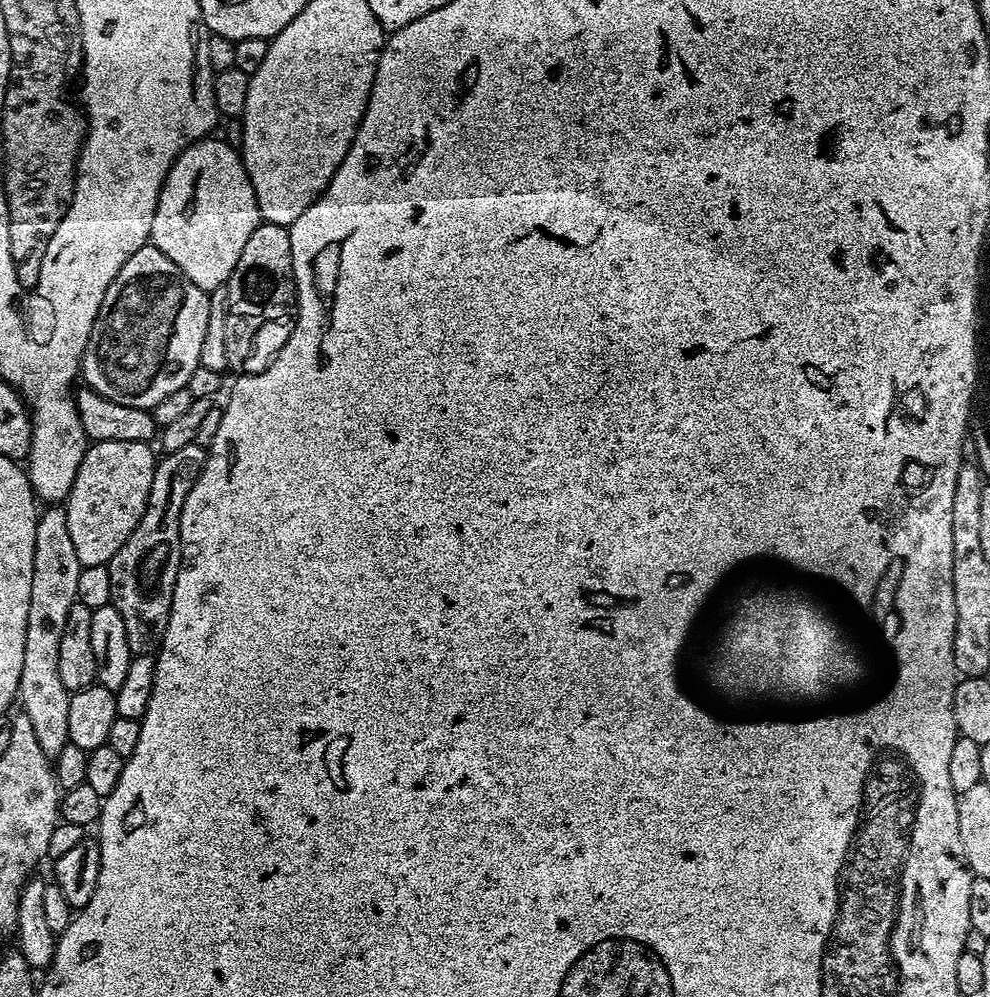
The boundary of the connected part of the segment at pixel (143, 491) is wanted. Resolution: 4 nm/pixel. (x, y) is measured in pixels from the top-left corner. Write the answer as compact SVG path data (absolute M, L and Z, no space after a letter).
M102 442L89 443L88 452L78 466L74 486L63 505L66 526L70 526L70 539L78 553L81 568L108 564L122 542L134 534L150 494L150 482L154 482L157 453L152 453L153 445L142 442Z

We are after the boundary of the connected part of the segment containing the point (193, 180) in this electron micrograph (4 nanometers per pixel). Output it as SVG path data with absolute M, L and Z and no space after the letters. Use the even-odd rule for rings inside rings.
M205 138L188 145L174 166L170 166L158 194L150 237L150 243L162 250L162 254L166 254L166 258L170 258L170 262L174 262L174 266L178 266L182 274L194 282L194 286L209 294L227 285L230 274L234 274L238 266L238 257L242 255L246 241L262 222L258 202L254 198L254 186L246 174L243 155L237 149L235 152L226 141L212 139Z

